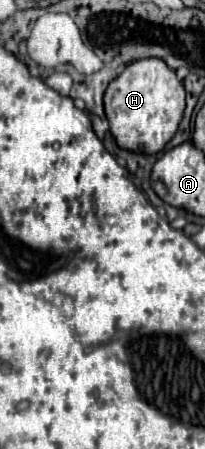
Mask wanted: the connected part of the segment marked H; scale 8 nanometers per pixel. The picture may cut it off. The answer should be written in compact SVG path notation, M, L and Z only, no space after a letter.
M140 59L126 65L104 93L106 119L118 147L146 155L160 153L178 131L186 107L184 99L182 81L162 59Z

